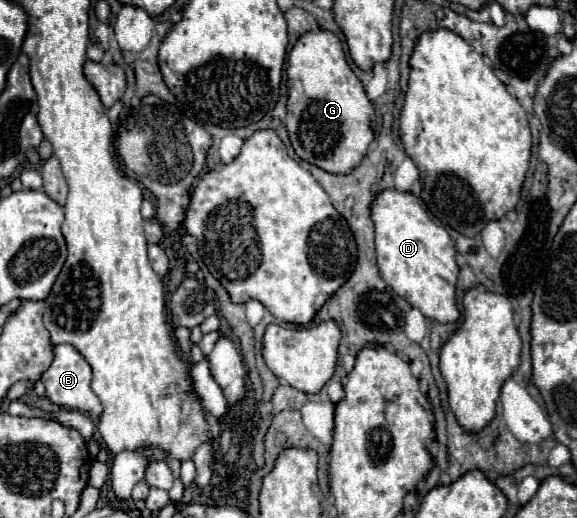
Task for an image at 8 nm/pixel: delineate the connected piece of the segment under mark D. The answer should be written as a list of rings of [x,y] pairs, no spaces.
[[[385,189],[371,203],[371,221],[375,225],[375,253],[377,267],[411,307],[417,307],[425,317],[439,323],[453,323],[459,317],[455,305],[455,281],[459,265],[455,261],[453,239],[444,226],[434,223],[421,200],[413,193]]]

